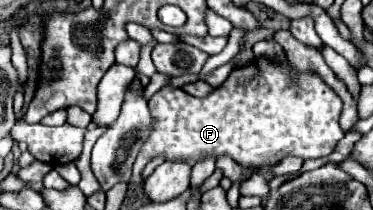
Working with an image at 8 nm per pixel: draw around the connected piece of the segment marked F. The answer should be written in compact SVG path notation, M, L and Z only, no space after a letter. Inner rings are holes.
M254 59L236 67L230 77L208 97L192 97L182 89L162 87L148 101L152 111L152 135L144 141L132 167L132 179L140 179L146 163L156 155L184 159L194 165L204 155L230 155L244 167L278 163L288 155L302 159L328 157L344 137L338 117L340 97L318 77L298 75L290 65ZM288 73L296 77L290 81Z

